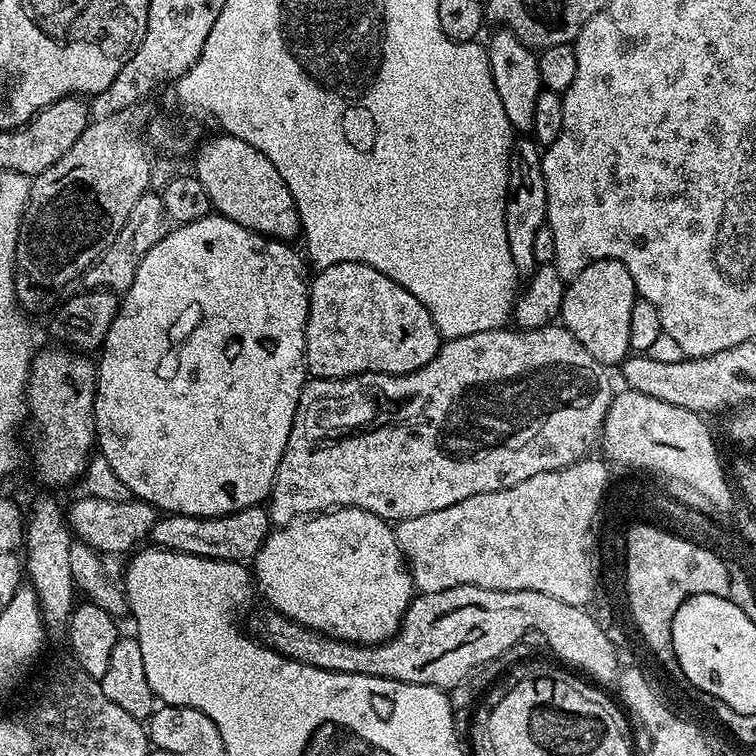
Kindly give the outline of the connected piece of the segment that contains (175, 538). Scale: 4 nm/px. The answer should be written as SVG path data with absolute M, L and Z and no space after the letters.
M267 507L243 508L226 516L174 516L164 514L152 527L150 540L155 547L171 552L194 554L207 560L248 560L258 554L262 542L270 531L270 517Z

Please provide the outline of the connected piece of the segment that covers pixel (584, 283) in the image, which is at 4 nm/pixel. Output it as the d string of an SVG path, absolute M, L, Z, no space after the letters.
M599 260L586 266L586 270L578 273L573 280L567 281L558 320L570 334L574 334L574 338L578 338L578 342L584 347L586 354L590 354L590 358L605 366L620 366L630 355L630 310L634 310L637 298L630 270L626 270L626 266L622 266L622 262L617 260Z

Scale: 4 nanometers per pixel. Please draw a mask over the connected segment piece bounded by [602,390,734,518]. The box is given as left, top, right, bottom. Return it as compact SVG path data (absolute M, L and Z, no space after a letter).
M623 391L613 395L604 419L603 455L613 465L621 464L624 468L633 468L633 473L665 480L663 491L695 511L713 518L726 515L732 508L734 488L724 477L724 464L716 453L711 430L704 425L705 417L682 406L650 398L650 394Z

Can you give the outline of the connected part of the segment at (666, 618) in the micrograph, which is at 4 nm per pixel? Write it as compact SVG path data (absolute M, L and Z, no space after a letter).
M637 528L631 538L631 596L633 612L640 629L649 635L649 643L655 652L669 664L672 672L679 675L682 666L674 654L672 627L678 606L692 596L714 594L724 596L724 576L720 576L720 564L725 557L719 551L705 548L686 540L674 540L664 536L665 528Z

